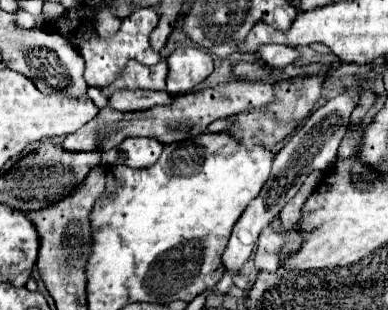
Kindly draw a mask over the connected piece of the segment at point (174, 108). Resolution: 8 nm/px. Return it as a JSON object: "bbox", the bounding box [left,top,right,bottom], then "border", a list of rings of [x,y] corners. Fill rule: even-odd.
{"bbox":[64,81,274,151],"border":[[[230,81],[220,83],[210,89],[194,89],[184,95],[176,95],[172,103],[168,105],[156,105],[146,111],[116,111],[112,107],[100,109],[100,113],[80,127],[76,133],[68,135],[64,139],[64,149],[68,151],[106,151],[116,145],[120,145],[128,137],[154,137],[160,143],[176,143],[194,139],[196,135],[204,133],[206,127],[216,121],[230,115],[238,115],[240,111],[248,109],[260,109],[272,101],[274,85],[268,83],[248,83],[248,81]]]}

